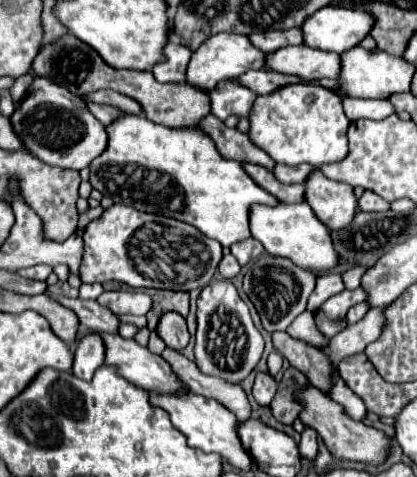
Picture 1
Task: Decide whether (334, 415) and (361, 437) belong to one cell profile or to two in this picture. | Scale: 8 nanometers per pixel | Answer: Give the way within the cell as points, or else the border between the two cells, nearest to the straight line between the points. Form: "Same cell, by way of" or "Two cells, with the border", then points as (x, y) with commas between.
Same cell, by way of (348, 436)

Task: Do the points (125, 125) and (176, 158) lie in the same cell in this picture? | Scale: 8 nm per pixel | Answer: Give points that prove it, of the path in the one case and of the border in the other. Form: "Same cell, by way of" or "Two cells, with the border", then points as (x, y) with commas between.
Same cell, by way of (163, 136)

